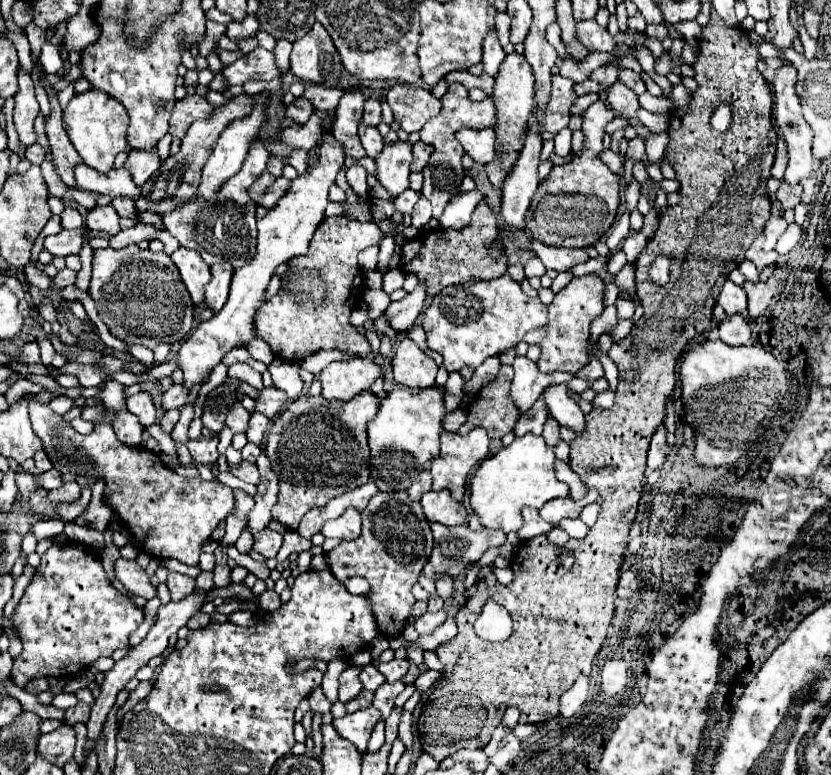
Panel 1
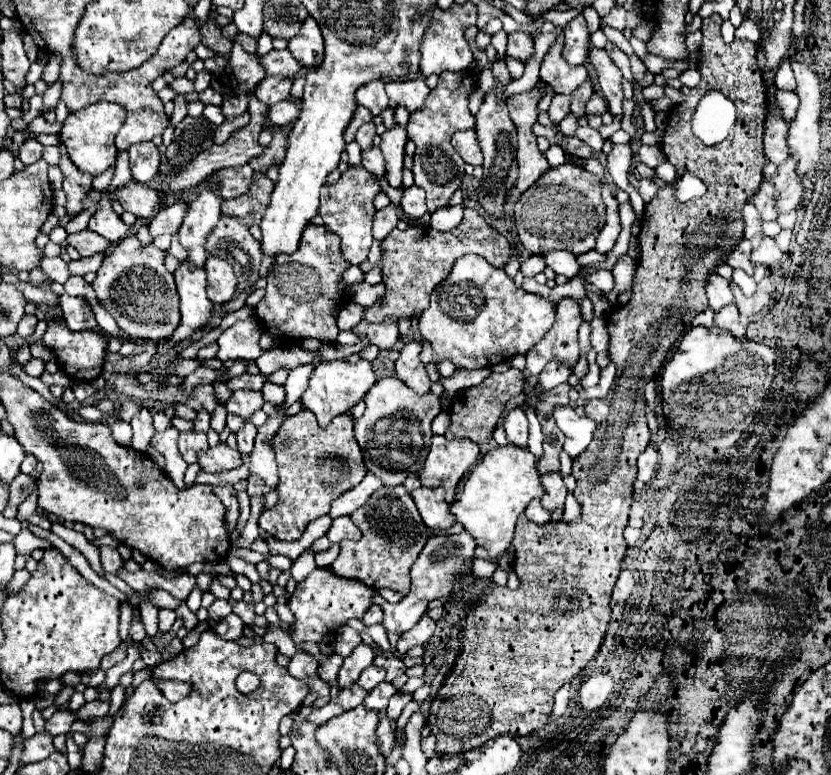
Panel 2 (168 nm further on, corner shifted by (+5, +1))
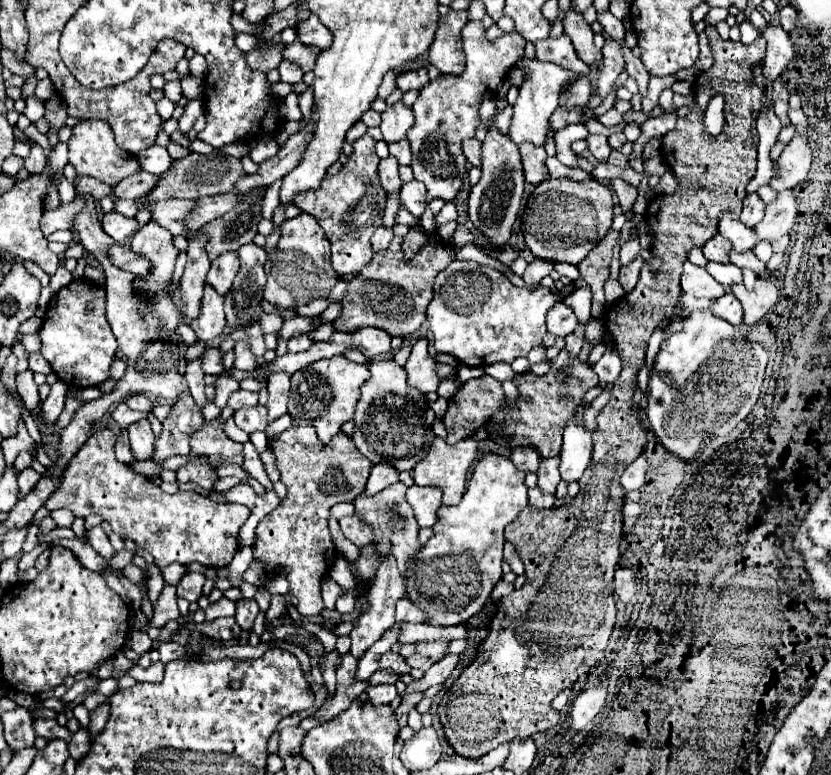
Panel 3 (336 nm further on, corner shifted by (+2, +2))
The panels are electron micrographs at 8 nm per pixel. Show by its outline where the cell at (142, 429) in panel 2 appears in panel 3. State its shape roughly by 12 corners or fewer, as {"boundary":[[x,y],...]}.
{"boundary":[[147,420],[129,428],[131,450],[137,460],[153,452],[153,430]]}

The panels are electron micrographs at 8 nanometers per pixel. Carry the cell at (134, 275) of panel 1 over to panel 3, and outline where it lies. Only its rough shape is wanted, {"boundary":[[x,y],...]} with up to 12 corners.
{"boundary":[[149,222],[131,250],[151,270],[131,282],[137,294],[167,294],[179,254],[173,236]]}

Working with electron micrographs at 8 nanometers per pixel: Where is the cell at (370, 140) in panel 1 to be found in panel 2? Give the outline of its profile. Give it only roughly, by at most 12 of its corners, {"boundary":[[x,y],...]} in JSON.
{"boundary":[[378,147],[362,153],[370,173],[384,177],[386,161]]}

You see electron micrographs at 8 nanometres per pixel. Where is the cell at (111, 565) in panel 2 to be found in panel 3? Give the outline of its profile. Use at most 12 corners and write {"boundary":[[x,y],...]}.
{"boundary":[[101,526],[91,528],[89,544],[101,558],[111,562],[115,556]]}

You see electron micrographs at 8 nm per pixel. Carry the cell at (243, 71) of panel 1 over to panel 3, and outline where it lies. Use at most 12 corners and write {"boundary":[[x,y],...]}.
{"boundary":[[299,40],[283,48],[283,60],[303,72],[313,70],[317,48]]}

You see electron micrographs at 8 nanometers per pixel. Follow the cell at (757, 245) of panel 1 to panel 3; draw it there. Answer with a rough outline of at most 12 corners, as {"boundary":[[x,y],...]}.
{"boundary":[[721,234],[705,244],[711,262],[727,264],[733,250]]}

